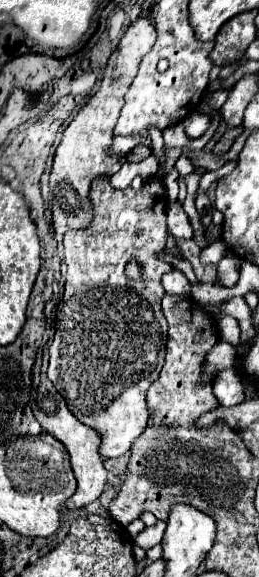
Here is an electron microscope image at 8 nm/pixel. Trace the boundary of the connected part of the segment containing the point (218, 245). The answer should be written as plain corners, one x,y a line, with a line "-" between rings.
213,241
209,247
205,247
203,251
201,251
201,255
199,255
199,259
201,259
201,263
203,265
209,265
209,263
219,263
221,261
221,257
223,257
223,243
221,241

